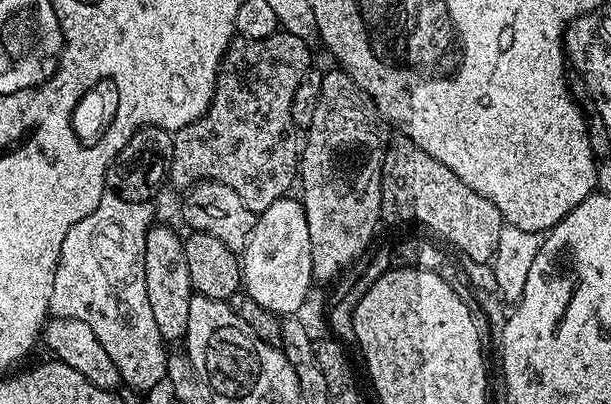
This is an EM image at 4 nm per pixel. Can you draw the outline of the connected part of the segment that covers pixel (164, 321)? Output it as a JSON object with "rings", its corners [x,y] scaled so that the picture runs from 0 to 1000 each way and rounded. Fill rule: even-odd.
{"rings":[[[247,562],[239,582],[239,616],[236,619],[236,688],[242,708],[242,757],[249,757],[249,787],[255,787],[255,817],[262,817],[267,844],[303,844],[308,807],[308,757],[314,730],[313,691],[308,688],[308,649],[304,646],[304,606],[300,587],[290,584],[278,564]]]}

